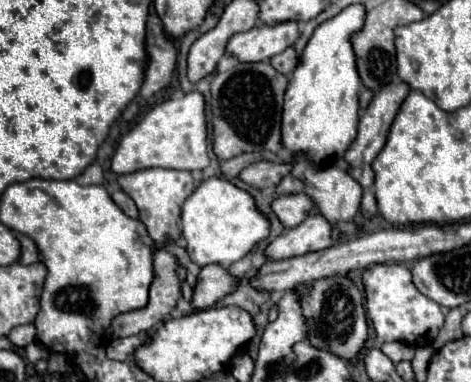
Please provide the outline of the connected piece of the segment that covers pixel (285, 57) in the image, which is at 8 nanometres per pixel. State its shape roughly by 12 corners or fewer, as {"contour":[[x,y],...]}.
{"contour":[[293,46],[269,60],[277,72],[289,76],[299,56]]}

